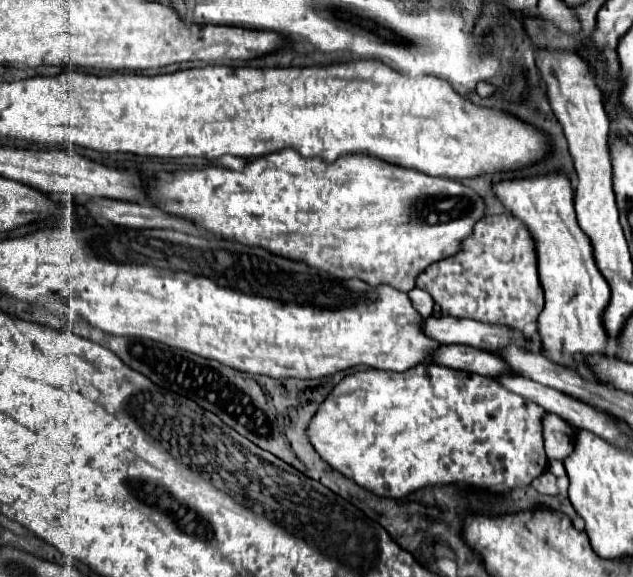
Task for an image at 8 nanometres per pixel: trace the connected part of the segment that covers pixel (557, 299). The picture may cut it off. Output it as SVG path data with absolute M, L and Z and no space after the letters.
M564 174L534 176L522 180L504 180L494 188L508 212L522 220L534 236L538 248L538 272L544 288L544 310L538 316L538 334L544 354L566 368L574 368L580 376L596 380L586 364L574 362L574 354L604 354L608 334L602 326L602 312L610 300L608 282L594 264L590 238L582 232L574 212L574 188Z

